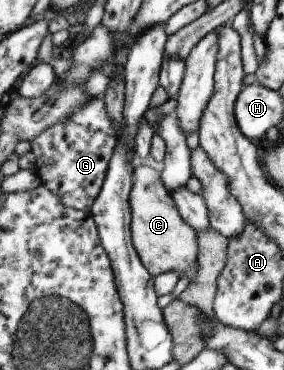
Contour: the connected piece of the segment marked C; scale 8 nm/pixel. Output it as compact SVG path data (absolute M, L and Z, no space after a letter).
M137 165L134 169L134 188L130 203L134 245L143 264L154 277L166 272L177 272L179 278L187 278L189 282L193 282L199 276L198 232L179 212L170 189L162 180L162 174L149 166Z

